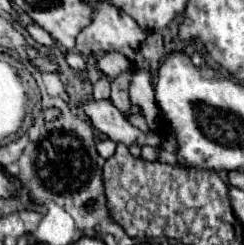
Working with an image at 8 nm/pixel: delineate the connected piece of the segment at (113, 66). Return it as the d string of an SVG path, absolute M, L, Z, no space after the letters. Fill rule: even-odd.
M106 53L104 57L96 59L96 67L106 77L116 79L120 73L124 73L128 69L128 59L126 57L118 57L116 53Z

